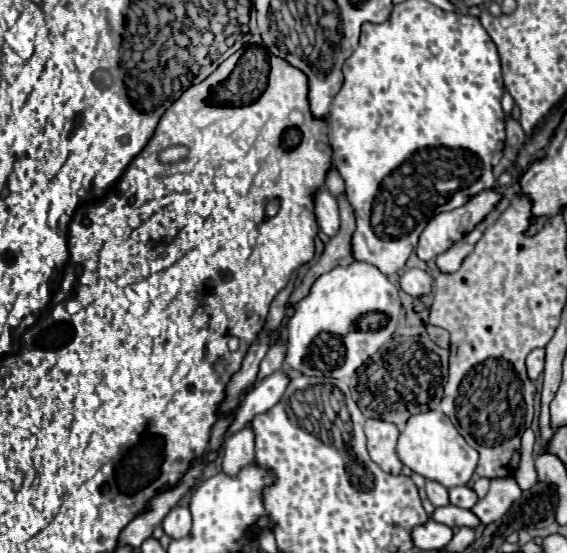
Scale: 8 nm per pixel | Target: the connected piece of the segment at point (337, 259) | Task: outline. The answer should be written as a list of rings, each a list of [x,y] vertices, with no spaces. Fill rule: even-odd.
[[[345,197],[339,199],[339,213],[341,213],[339,233],[329,239],[321,259],[307,271],[307,275],[301,279],[299,287],[293,291],[293,295],[289,299],[289,307],[287,307],[287,319],[291,317],[291,311],[295,311],[295,303],[299,303],[299,299],[303,299],[303,295],[307,295],[307,291],[311,289],[311,283],[315,283],[315,279],[319,275],[323,275],[323,273],[327,273],[327,271],[331,271],[339,265],[353,263],[351,235],[355,231],[355,215],[353,215],[353,209],[351,209],[351,205],[347,203]]]

